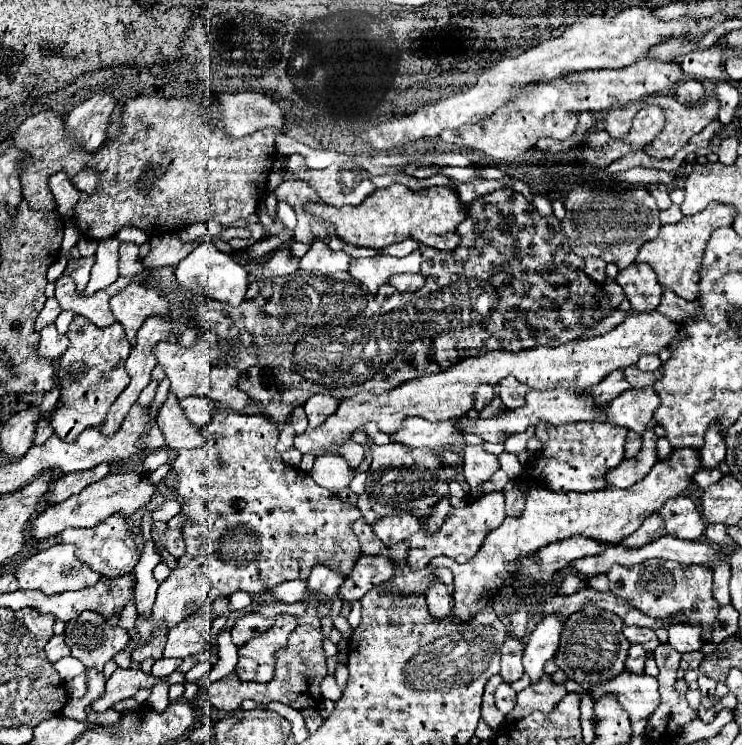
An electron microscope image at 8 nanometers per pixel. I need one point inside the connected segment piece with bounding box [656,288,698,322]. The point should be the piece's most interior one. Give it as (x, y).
(672, 306)

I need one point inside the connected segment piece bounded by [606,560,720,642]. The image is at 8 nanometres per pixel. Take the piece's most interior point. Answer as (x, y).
(659, 588)

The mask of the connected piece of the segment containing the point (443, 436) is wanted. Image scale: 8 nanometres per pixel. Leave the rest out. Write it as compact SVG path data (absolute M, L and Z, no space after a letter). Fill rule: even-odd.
M408 416L402 426L394 432L394 442L402 442L410 448L430 448L438 450L444 446L462 448L464 438L454 430L454 422L428 422L424 418Z

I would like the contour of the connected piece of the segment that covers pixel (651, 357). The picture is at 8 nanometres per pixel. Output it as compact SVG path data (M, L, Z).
M642 354L640 360L636 362L636 366L638 366L640 370L658 370L660 364L662 364L662 362L660 362L660 358L658 358L656 354Z

